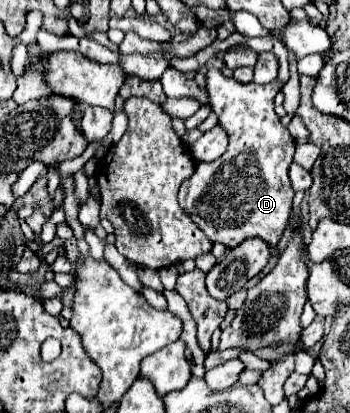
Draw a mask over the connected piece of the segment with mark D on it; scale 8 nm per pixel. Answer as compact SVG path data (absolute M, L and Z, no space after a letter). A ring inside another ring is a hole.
M208 69L208 103L212 111L218 115L218 121L226 129L230 137L228 151L212 161L212 163L198 163L198 171L194 171L192 177L188 177L178 191L178 203L180 207L192 217L192 221L206 233L206 237L216 243L224 243L226 247L234 247L246 237L262 237L272 247L272 255L278 253L276 243L282 237L282 231L288 223L290 211L292 211L292 197L294 191L288 181L288 167L292 163L294 155L294 139L290 137L288 129L280 125L280 117L274 113L274 97L282 89L278 81L272 81L268 85L258 83L238 83L234 79L226 79L220 71Z

